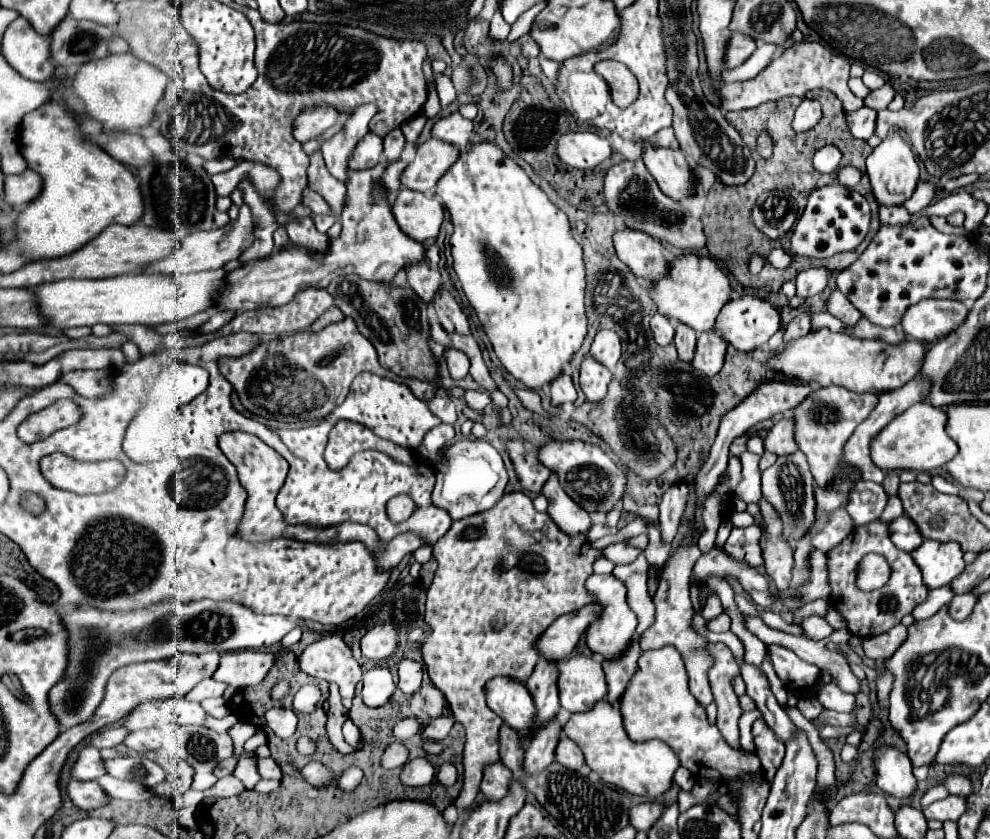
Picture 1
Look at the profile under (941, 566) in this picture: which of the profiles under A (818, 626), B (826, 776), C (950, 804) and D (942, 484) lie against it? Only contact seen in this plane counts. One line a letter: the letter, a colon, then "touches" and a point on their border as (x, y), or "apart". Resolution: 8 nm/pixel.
A: apart
B: apart
C: apart
D: apart

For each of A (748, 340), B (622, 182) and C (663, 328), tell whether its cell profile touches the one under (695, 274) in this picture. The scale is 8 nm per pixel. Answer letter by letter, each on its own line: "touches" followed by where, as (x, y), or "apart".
A: touches (718, 313)
B: touches (694, 251)
C: touches (666, 316)

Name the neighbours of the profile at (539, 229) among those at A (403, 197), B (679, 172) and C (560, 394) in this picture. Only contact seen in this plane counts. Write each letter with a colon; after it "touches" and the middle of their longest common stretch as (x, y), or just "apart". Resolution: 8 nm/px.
A: touches (440, 202)
B: apart
C: touches (555, 379)

